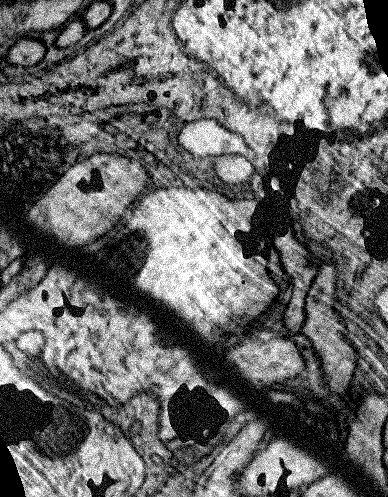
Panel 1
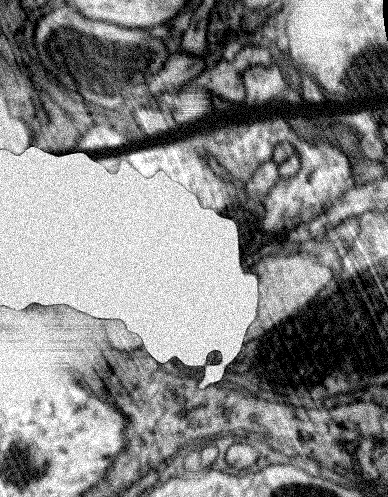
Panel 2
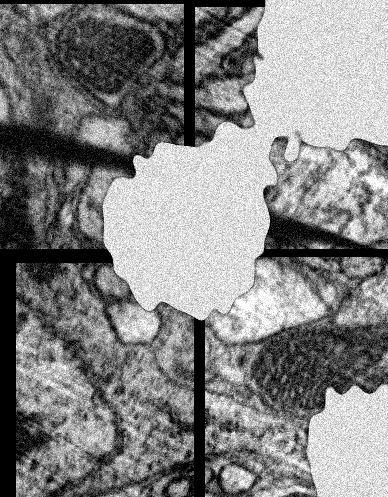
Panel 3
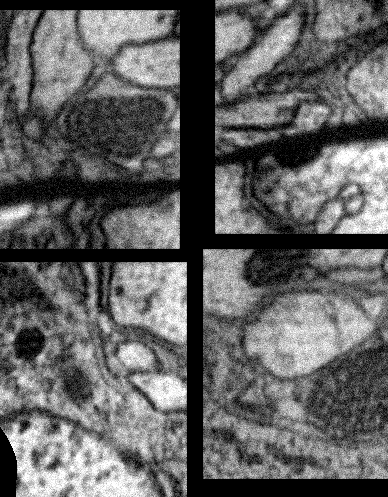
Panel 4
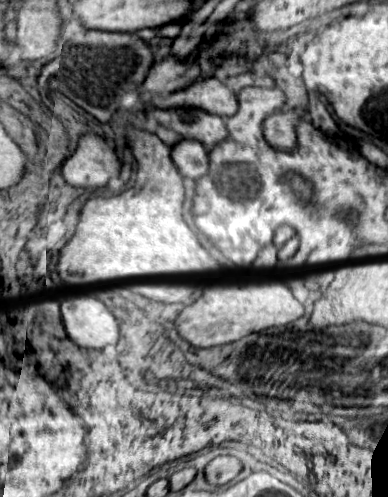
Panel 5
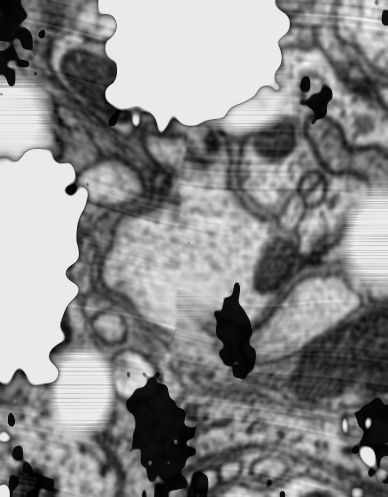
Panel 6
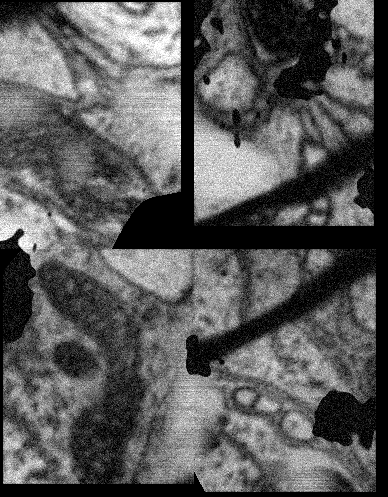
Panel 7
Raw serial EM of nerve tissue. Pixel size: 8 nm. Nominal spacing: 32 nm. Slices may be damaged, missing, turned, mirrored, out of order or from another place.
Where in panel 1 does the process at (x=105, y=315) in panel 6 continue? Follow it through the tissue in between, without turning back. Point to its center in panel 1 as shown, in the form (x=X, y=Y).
(x=233, y=169)

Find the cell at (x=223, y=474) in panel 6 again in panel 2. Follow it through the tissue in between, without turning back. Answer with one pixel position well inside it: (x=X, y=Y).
(x=207, y=456)

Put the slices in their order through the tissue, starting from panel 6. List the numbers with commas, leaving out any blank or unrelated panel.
6, 2, 5, 7, 3, 4, 1

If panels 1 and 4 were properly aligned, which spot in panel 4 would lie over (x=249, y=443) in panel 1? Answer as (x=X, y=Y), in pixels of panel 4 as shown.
(x=247, y=67)

